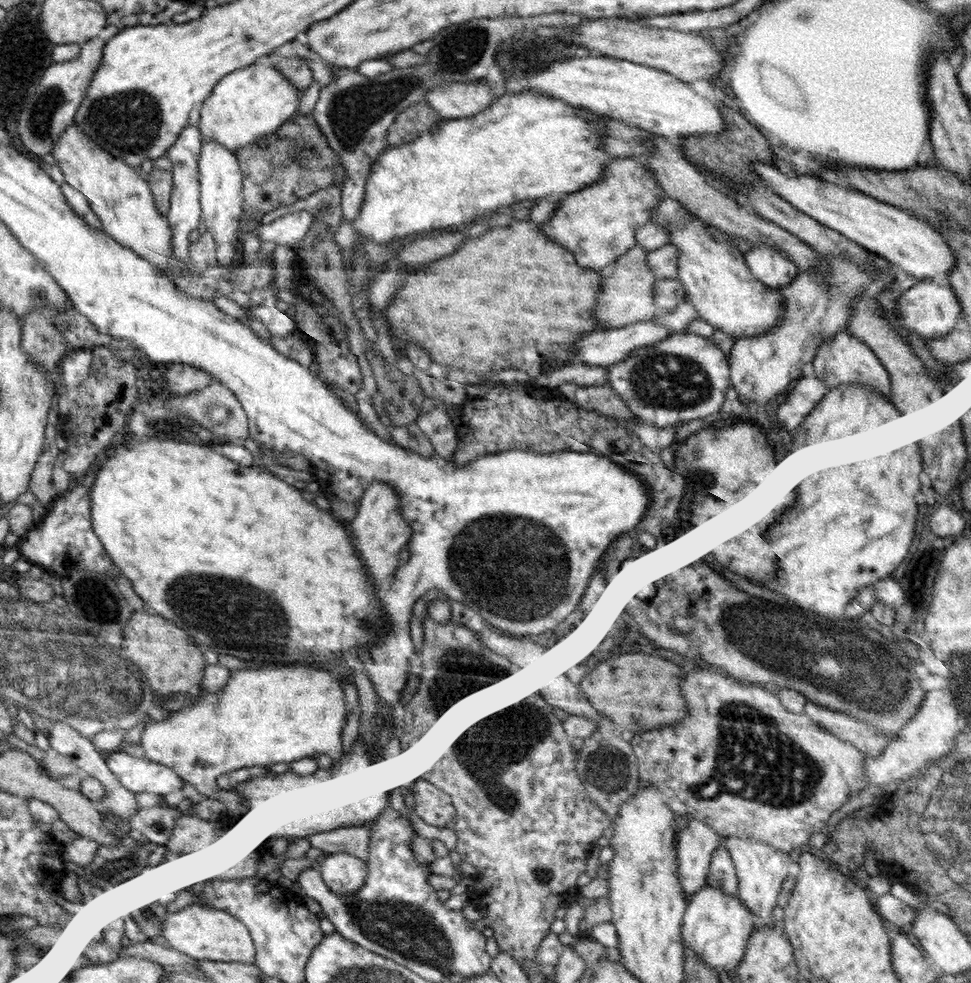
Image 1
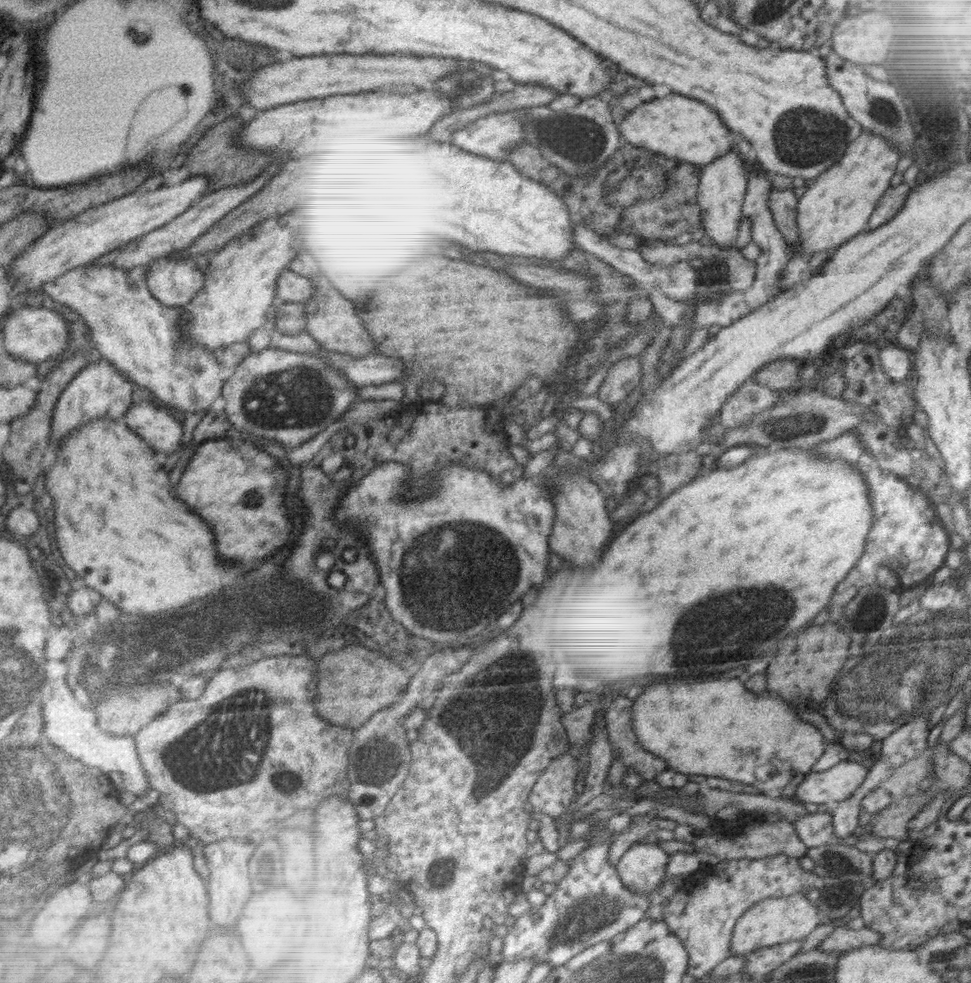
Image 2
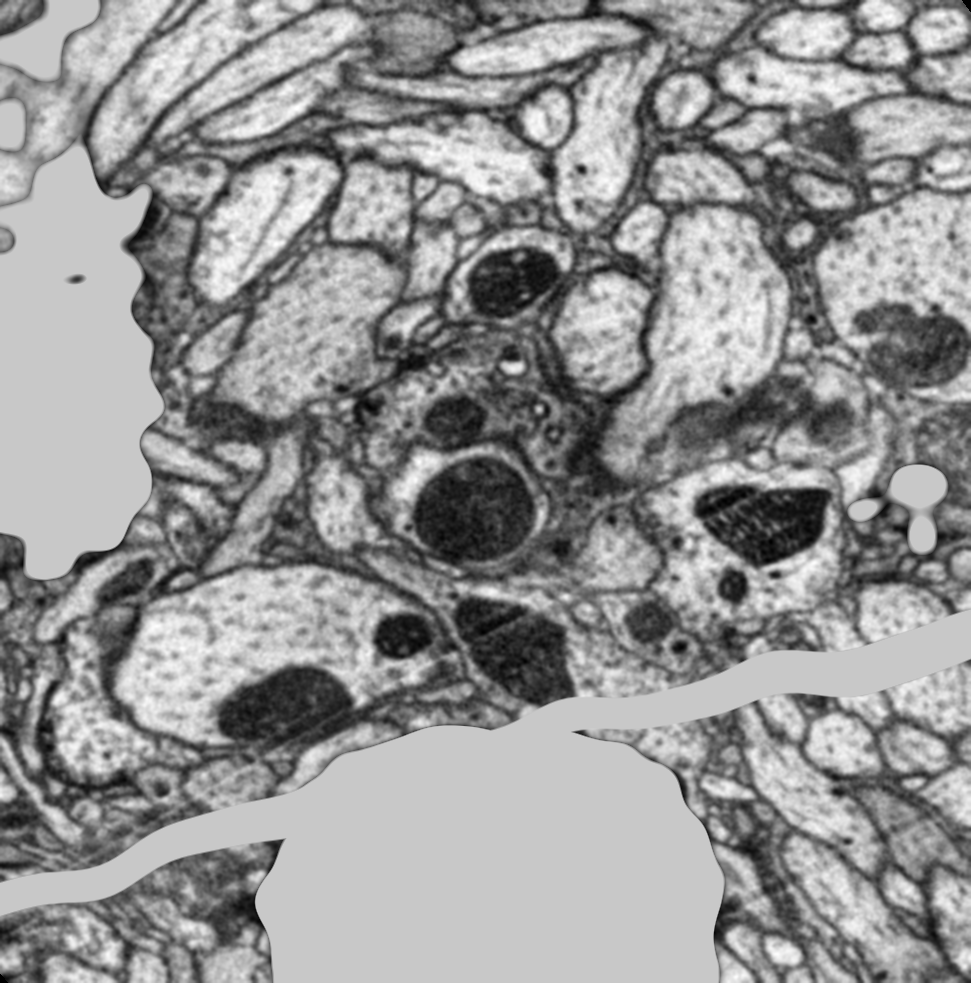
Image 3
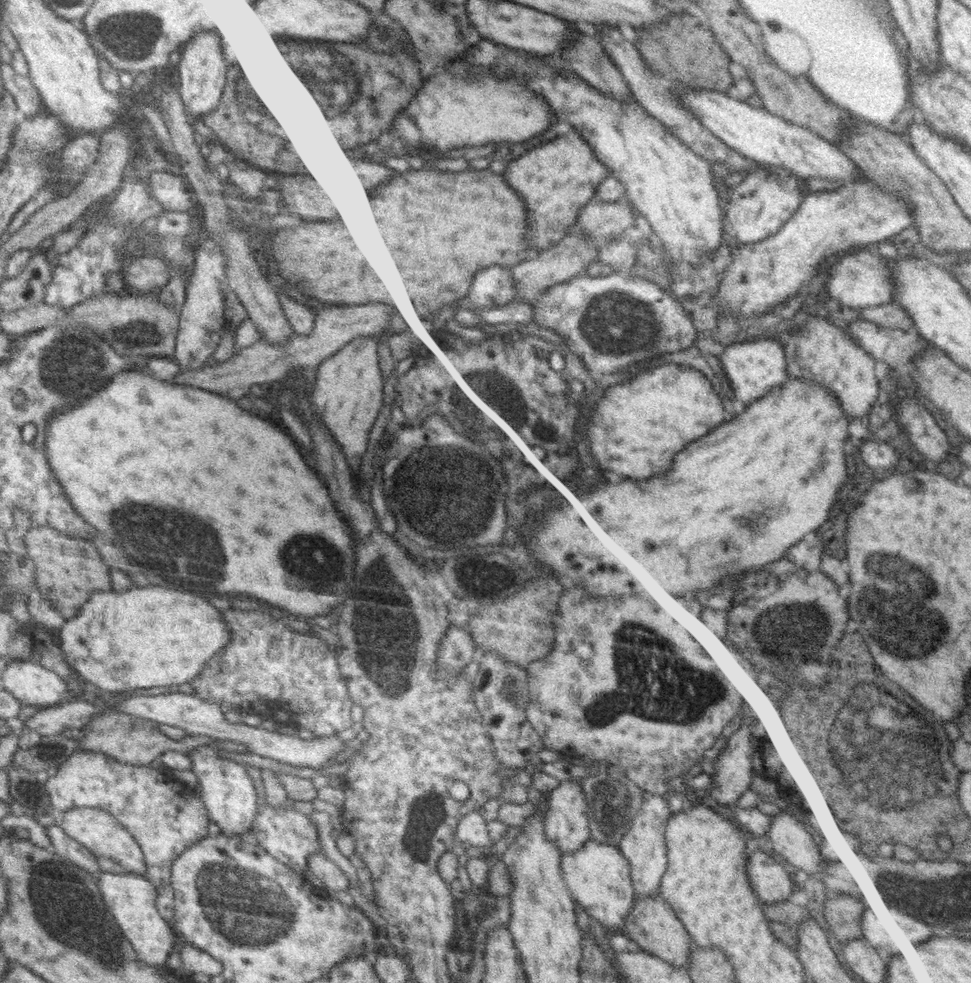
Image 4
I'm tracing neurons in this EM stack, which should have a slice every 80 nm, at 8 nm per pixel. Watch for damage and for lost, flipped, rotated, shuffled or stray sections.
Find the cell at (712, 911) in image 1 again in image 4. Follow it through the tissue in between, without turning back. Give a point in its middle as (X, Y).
(599, 877)

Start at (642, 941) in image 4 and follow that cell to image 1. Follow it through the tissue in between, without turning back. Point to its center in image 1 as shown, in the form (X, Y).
(770, 972)

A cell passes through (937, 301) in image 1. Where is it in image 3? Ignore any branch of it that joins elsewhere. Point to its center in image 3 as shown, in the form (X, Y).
(680, 99)

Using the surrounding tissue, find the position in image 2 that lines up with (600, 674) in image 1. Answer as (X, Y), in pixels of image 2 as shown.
(382, 665)

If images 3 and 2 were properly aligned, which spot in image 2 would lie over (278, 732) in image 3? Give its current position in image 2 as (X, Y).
(744, 647)

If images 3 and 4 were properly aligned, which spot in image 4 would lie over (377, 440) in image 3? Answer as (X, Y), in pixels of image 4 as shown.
(414, 375)

